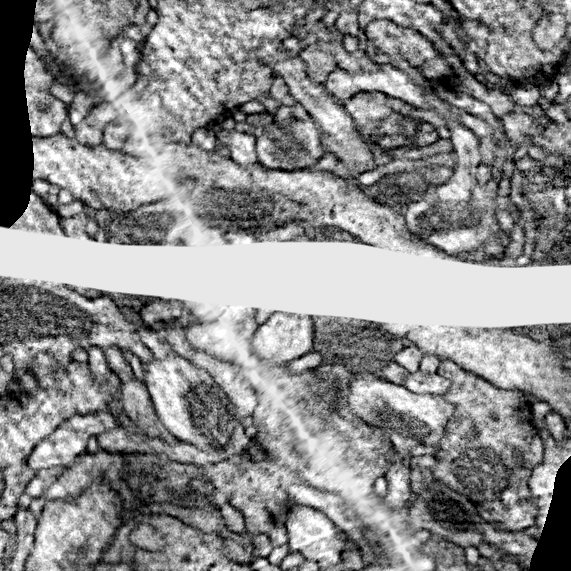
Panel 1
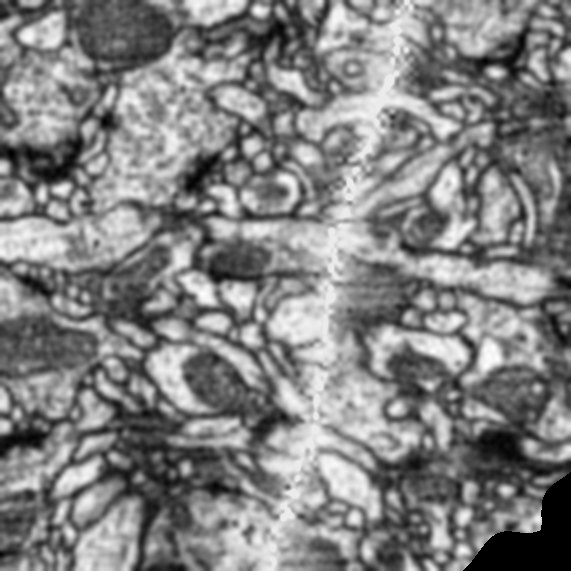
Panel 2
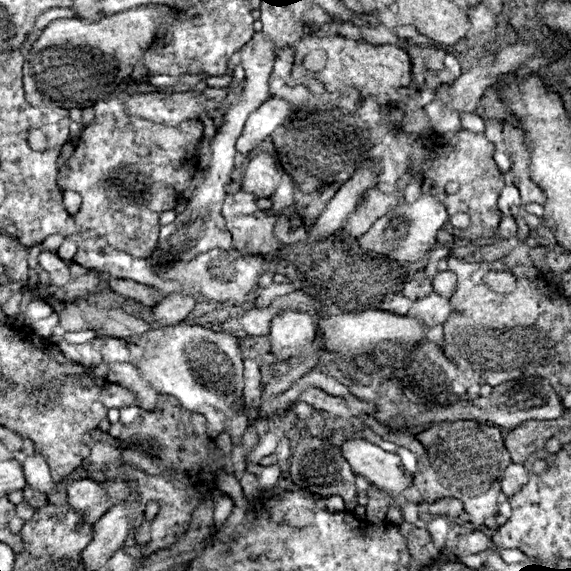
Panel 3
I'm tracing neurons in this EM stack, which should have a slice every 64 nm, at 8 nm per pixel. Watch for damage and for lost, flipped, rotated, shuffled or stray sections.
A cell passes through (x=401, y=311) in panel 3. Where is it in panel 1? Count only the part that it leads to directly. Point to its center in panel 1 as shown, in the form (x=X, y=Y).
(x=395, y=374)

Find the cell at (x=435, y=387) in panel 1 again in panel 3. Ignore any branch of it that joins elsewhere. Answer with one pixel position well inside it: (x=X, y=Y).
(x=432, y=311)

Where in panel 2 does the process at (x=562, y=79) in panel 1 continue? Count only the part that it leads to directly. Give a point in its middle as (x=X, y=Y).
(x=537, y=62)

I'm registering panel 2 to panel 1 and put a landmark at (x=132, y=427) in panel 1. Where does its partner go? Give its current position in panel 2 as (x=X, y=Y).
(x=147, y=424)

